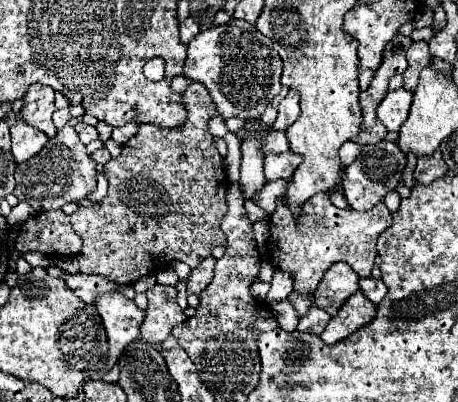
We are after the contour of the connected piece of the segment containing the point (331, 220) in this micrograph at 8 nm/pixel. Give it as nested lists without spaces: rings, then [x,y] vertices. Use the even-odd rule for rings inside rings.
[[[320,192],[302,206],[300,222],[296,222],[290,208],[286,208],[284,200],[280,200],[276,212],[270,218],[268,252],[280,270],[294,276],[294,290],[312,294],[334,262],[346,262],[358,276],[370,278],[376,258],[376,240],[390,224],[392,214],[384,202],[366,212],[340,210],[330,202],[326,192]]]

